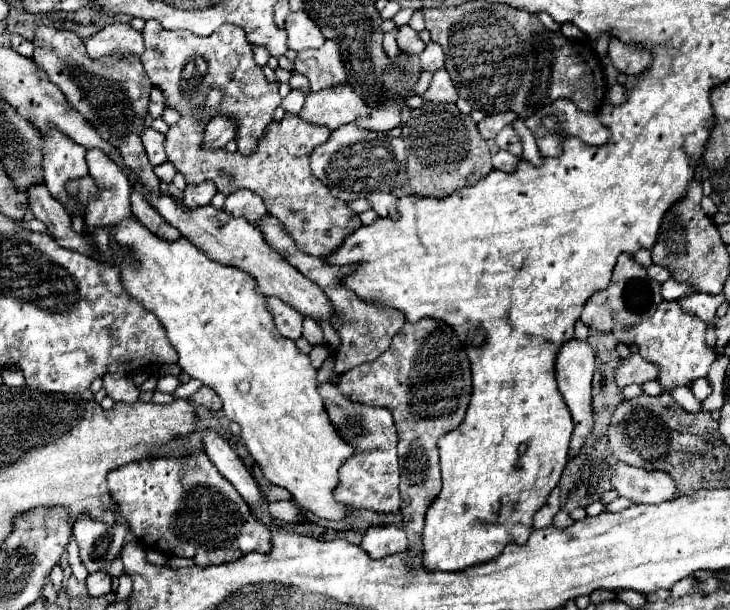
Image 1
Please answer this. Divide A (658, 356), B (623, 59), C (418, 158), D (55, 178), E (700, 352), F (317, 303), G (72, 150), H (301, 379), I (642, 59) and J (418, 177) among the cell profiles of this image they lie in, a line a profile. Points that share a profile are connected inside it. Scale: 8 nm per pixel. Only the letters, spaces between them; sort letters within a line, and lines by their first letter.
A E
B I
C J
D G
F
H

